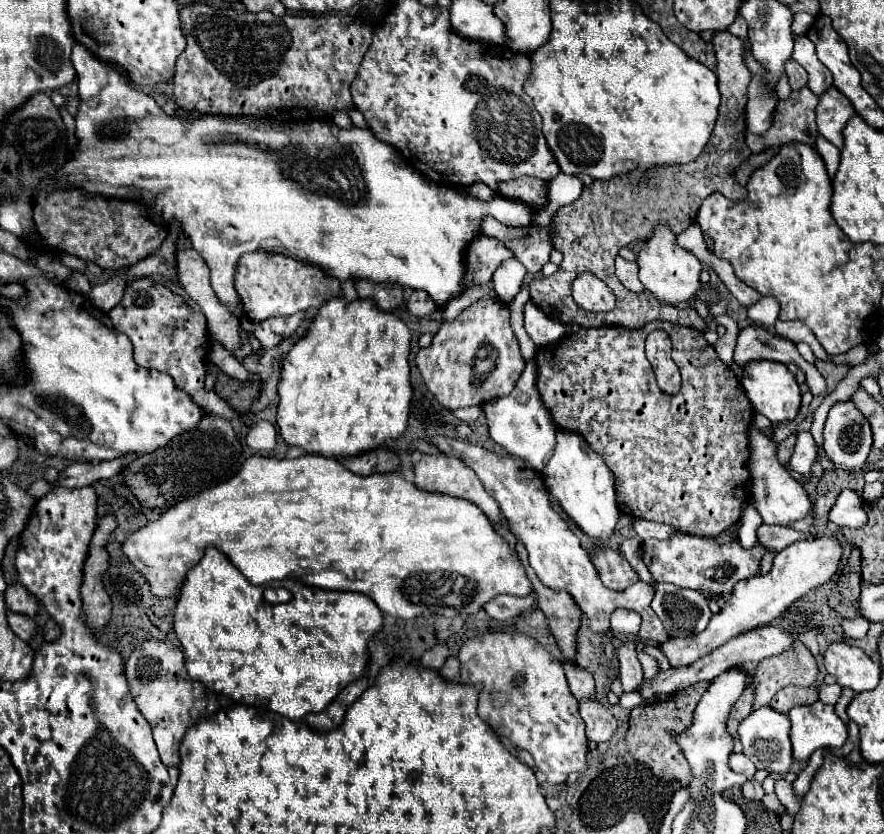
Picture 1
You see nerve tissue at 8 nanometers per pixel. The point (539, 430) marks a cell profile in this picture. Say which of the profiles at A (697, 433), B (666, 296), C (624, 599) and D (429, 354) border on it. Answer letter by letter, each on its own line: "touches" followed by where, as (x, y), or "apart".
A: touches (542, 399)
B: apart
C: touches (524, 461)
D: touches (510, 391)

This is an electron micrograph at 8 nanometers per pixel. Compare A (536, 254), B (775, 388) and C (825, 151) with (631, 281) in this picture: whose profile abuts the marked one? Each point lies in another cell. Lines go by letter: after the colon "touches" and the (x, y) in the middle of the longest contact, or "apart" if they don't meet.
A: apart
B: apart
C: apart

